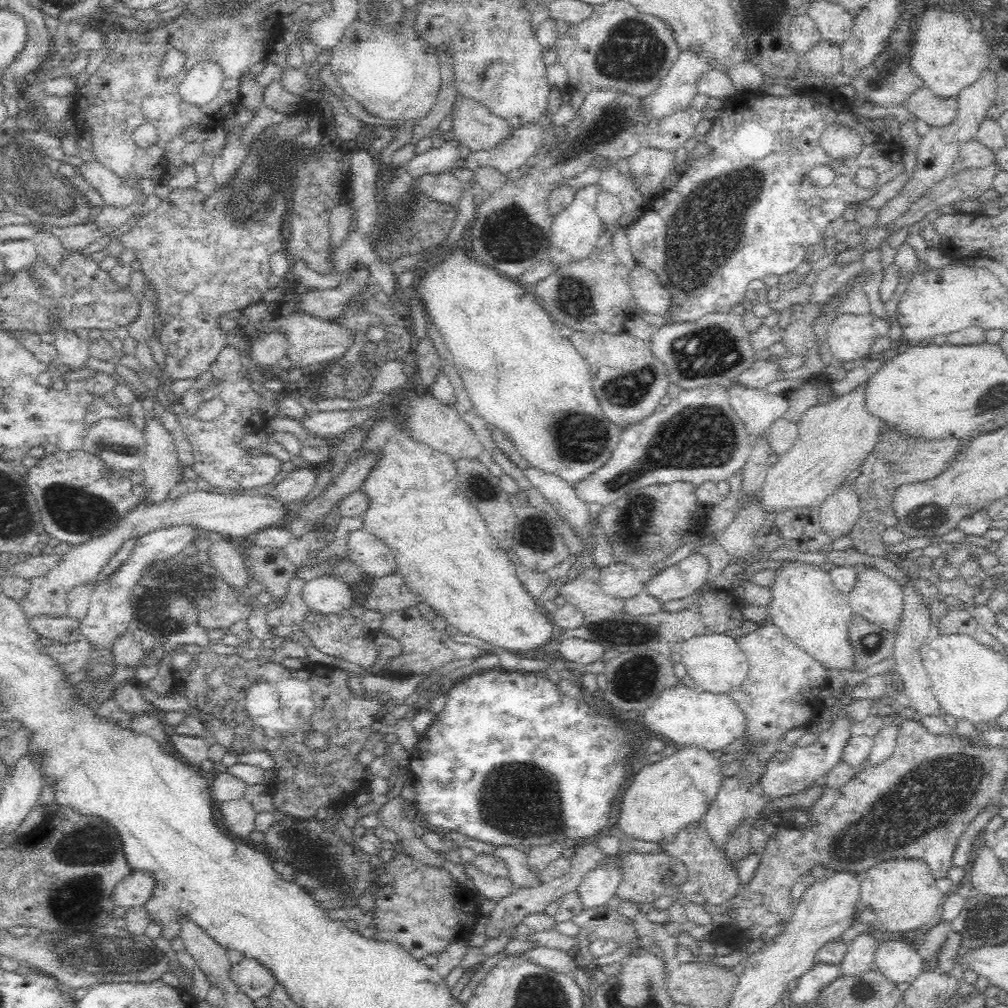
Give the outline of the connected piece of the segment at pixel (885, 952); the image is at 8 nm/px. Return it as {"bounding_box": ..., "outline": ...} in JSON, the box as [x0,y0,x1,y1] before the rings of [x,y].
{"bounding_box":[874,939,925,985],"outline":[[[890,939],[878,945],[874,961],[878,971],[894,985],[911,984],[925,967],[922,957],[912,946],[900,940]]]}

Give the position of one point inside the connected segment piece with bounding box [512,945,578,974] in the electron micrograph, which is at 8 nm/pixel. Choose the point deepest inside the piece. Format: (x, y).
(561, 962)

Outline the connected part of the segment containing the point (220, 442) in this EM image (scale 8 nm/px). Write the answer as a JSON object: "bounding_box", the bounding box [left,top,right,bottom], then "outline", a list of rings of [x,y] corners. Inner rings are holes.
{"bounding_box":[178,344,281,491],"outline":[[[226,344],[216,358],[208,364],[208,368],[196,376],[196,381],[192,390],[201,392],[206,390],[207,395],[218,396],[225,402],[224,414],[212,422],[198,421],[191,417],[178,417],[178,422],[187,439],[191,444],[191,449],[195,458],[193,467],[210,484],[214,486],[223,486],[223,488],[232,488],[243,491],[254,490],[256,486],[270,484],[278,473],[281,461],[274,456],[248,457],[242,449],[242,445],[237,444],[240,438],[248,433],[261,432],[267,426],[267,417],[259,409],[259,395],[250,387],[251,380],[245,373],[244,364],[246,360],[241,357],[241,353],[236,347]],[[222,378],[222,383],[217,387],[204,389],[204,386],[211,379]]]}

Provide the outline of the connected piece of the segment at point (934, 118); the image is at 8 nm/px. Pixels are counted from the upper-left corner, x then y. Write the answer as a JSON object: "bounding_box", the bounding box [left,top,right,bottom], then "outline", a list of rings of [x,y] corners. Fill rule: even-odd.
{"bounding_box":[902,85,956,127],"outline":[[[924,85],[912,90],[912,94],[904,98],[902,106],[911,117],[920,118],[931,127],[946,126],[956,116],[956,97],[940,98]]]}

